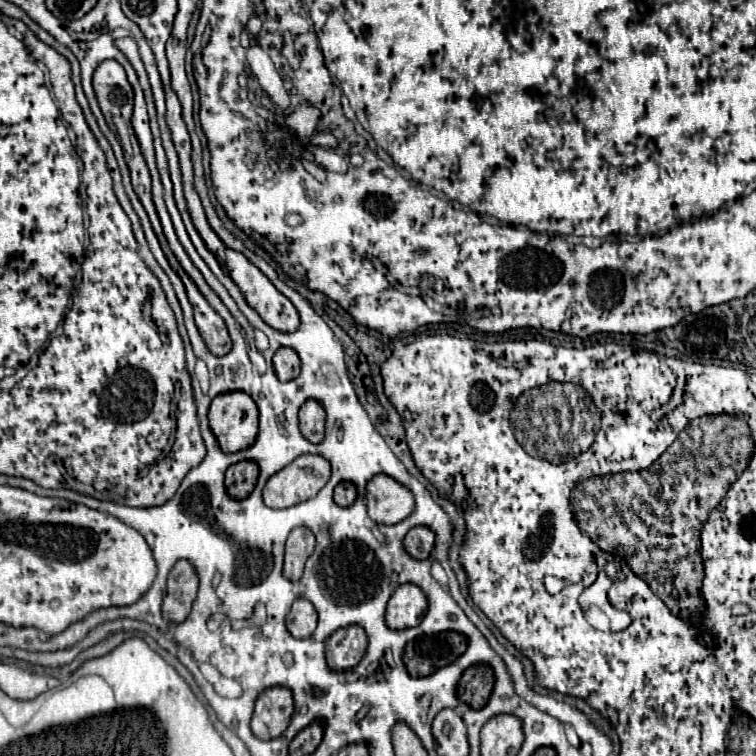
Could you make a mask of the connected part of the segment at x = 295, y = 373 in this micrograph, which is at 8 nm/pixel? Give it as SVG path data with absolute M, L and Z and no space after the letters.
M281 347L281 349L277 349L277 353L273 357L273 367L275 367L279 381L291 381L291 379L299 377L301 361L299 361L299 355L295 353L295 349Z

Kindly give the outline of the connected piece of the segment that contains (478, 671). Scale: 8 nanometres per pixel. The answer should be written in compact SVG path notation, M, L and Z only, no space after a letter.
M473 665L469 667L457 685L457 697L473 709L479 709L487 703L493 691L495 675L489 665Z

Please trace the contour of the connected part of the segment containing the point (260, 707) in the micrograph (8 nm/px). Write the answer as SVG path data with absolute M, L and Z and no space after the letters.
M269 687L255 701L251 729L259 739L279 737L291 723L295 713L293 693L287 687Z

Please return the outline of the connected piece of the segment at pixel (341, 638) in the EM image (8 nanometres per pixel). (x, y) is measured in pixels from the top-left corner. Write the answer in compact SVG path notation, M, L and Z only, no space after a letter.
M359 625L337 629L325 645L327 663L331 669L345 671L355 667L367 651L367 633Z

